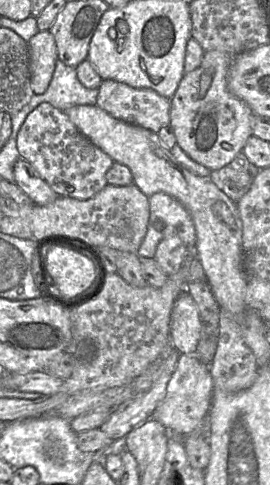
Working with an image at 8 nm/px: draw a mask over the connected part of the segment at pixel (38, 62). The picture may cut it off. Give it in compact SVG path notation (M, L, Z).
M50 30L39 31L29 41L31 87L34 94L43 94L52 79L58 60L57 47Z

